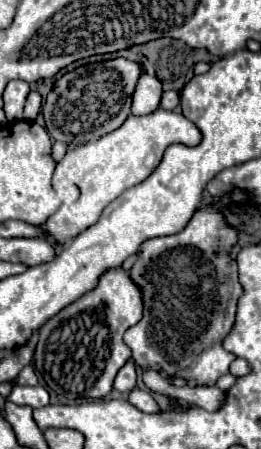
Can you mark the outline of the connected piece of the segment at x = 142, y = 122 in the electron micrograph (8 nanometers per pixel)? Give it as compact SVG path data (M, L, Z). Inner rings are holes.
M156 109L154 113L148 113L142 117L130 115L120 129L96 141L90 141L88 145L80 145L68 151L64 159L58 163L52 179L54 189L64 189L68 183L74 183L80 187L80 197L70 205L62 205L46 221L48 229L52 229L52 233L60 233L64 241L76 237L78 233L94 225L100 219L104 207L108 207L116 197L120 197L124 189L130 189L132 185L144 181L144 177L148 177L148 173L156 169L168 145L182 143L182 145L194 147L200 141L202 141L200 129L182 113Z

